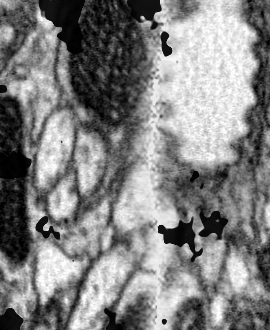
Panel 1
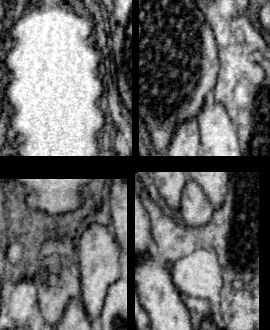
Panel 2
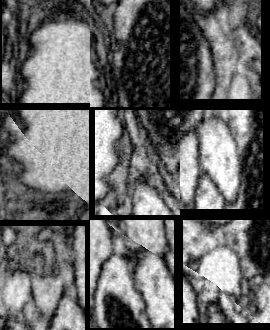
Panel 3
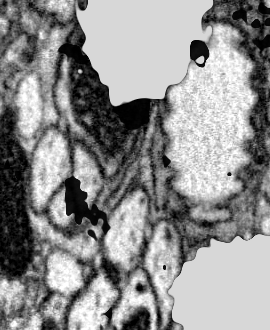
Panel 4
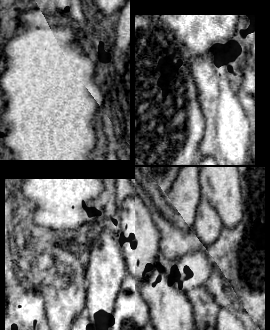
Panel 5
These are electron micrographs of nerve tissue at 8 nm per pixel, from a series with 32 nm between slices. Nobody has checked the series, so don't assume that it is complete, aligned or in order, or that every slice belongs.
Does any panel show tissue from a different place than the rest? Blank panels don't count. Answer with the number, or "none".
none

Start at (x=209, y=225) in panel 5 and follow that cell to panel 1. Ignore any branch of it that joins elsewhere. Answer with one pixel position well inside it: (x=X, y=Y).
(x=62, y=204)

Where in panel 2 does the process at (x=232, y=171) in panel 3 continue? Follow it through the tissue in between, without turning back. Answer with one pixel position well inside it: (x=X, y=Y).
(x=219, y=148)

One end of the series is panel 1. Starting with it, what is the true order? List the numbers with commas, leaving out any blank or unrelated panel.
1, 2, 3, 4, 5

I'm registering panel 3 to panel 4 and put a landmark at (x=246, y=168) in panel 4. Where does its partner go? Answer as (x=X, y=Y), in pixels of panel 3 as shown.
(x=13, y=159)

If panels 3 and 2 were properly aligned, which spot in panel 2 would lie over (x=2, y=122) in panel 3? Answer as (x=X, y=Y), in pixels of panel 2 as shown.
(x=8, y=121)

